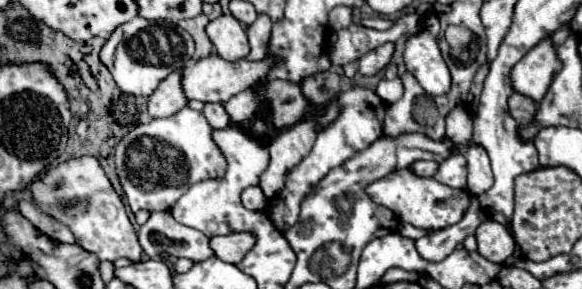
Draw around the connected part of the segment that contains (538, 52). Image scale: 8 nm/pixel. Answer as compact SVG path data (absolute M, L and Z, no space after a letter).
M544 39L512 67L512 87L516 93L538 103L546 95L548 83L552 83L552 75L556 75L560 67L562 65L556 57L556 49L552 47L550 39Z

